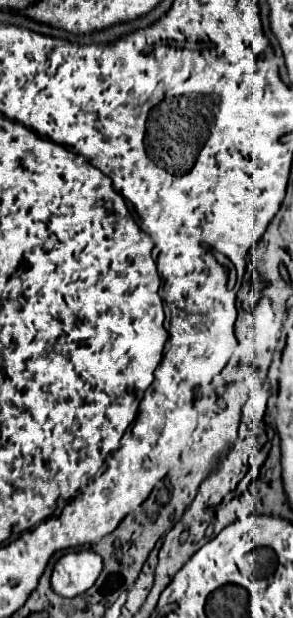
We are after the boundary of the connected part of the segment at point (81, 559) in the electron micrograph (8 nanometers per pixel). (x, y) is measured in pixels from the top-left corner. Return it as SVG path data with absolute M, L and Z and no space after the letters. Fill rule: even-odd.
M77 551L63 555L51 575L53 591L61 597L77 597L97 581L103 561L93 551Z

